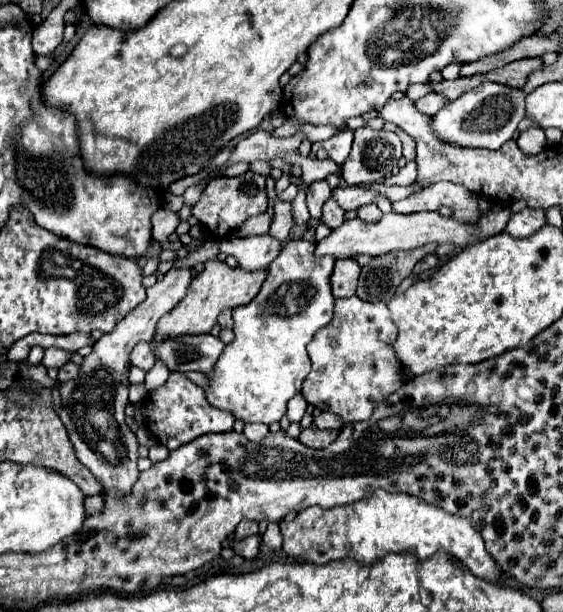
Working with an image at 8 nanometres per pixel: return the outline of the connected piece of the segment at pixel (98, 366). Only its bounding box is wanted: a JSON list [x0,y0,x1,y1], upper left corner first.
[59,268,191,494]

